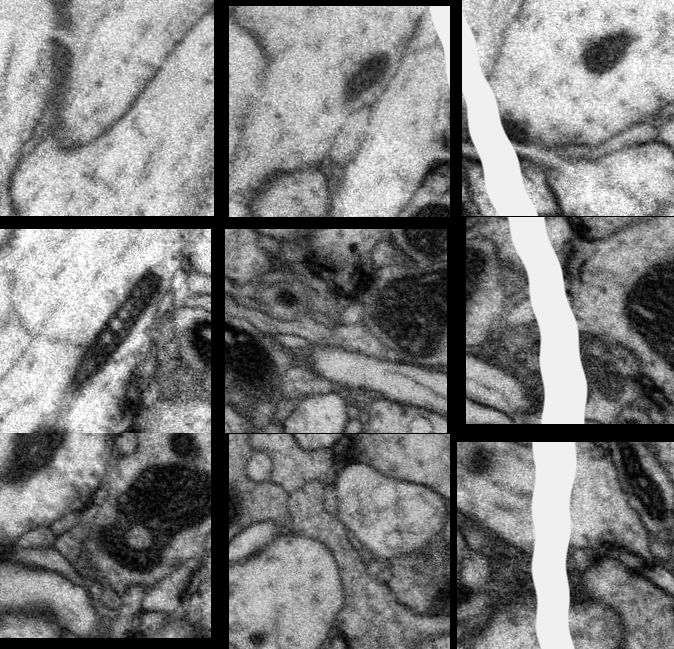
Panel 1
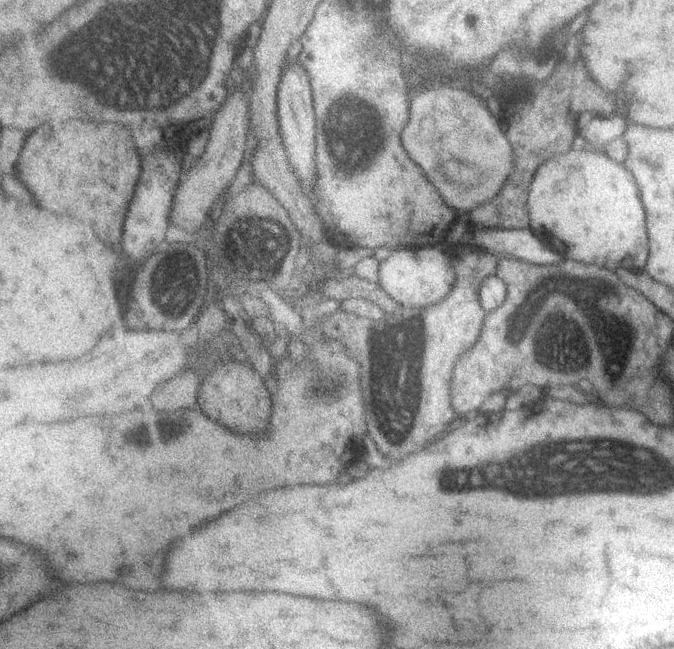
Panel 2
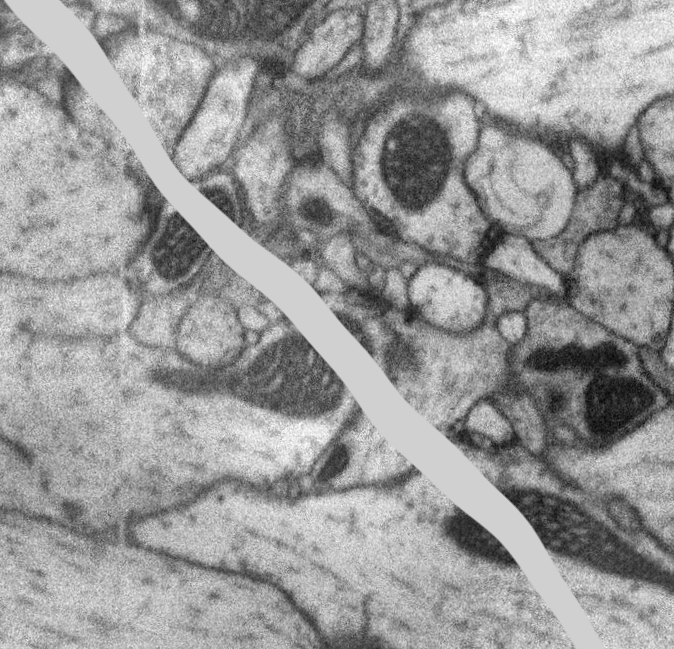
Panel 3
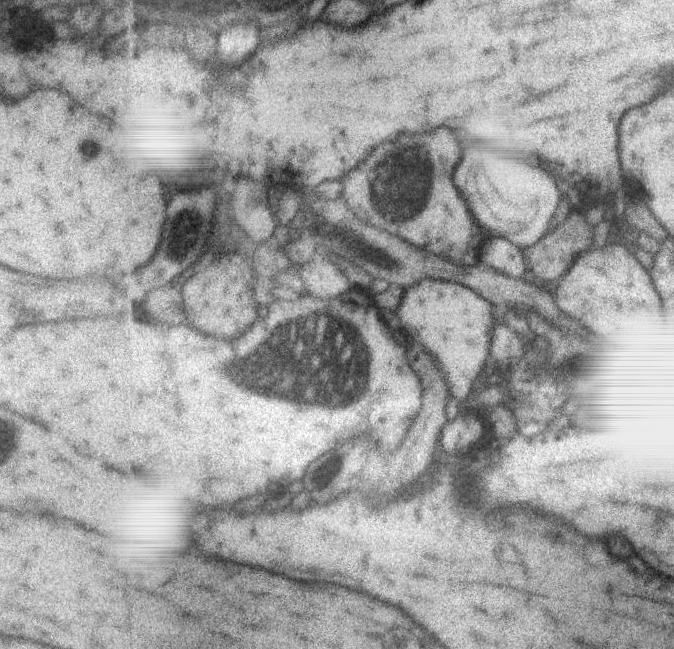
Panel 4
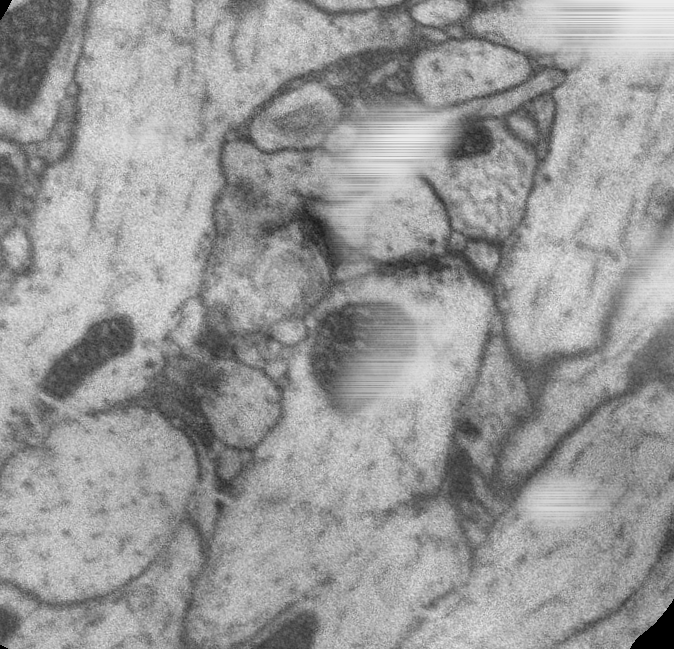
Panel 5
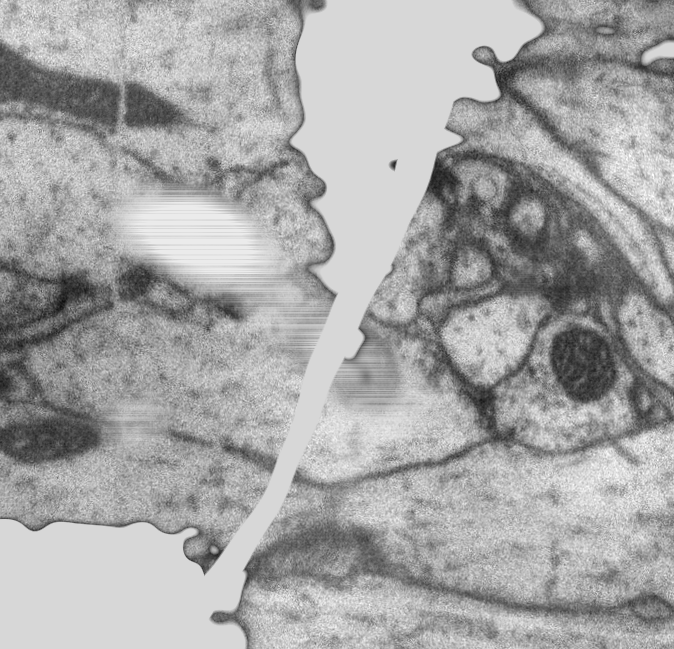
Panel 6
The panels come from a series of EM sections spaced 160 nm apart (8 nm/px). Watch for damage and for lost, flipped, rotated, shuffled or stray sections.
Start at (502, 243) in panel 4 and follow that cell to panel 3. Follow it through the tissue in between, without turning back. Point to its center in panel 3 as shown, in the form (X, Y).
(515, 256)

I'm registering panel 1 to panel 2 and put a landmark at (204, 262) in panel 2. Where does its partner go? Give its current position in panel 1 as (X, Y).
(434, 267)

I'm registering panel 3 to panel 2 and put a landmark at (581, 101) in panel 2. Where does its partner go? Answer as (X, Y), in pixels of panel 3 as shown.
(649, 175)

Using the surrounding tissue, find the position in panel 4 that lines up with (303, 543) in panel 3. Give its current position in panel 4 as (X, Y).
(310, 537)

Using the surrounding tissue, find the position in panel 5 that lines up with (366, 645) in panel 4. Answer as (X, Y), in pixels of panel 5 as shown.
(630, 457)

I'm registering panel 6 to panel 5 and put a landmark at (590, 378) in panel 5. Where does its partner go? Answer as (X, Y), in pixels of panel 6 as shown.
(425, 576)

